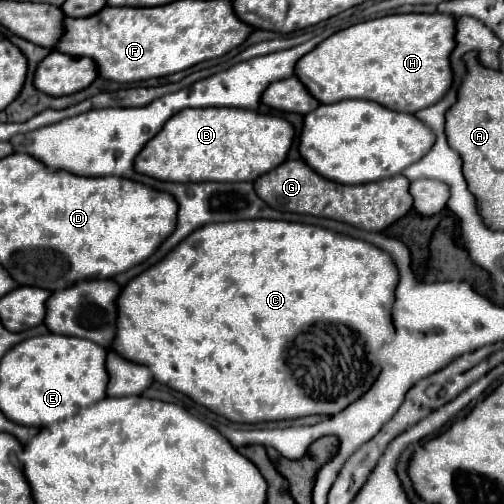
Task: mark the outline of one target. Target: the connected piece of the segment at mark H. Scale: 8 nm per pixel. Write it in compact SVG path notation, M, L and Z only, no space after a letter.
M391 14L349 26L323 40L299 58L295 76L321 104L347 98L377 102L397 112L411 112L439 102L451 82L449 54L453 52L453 22L449 14Z

